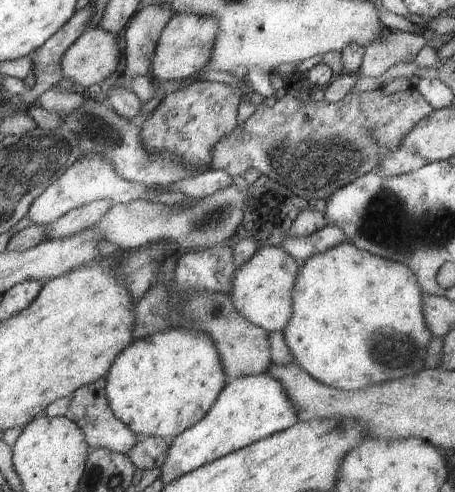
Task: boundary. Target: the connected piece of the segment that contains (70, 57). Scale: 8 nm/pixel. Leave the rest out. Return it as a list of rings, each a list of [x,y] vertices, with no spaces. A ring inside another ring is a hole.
[[[92,27],[84,31],[63,54],[61,60],[63,75],[74,82],[77,90],[86,93],[94,91],[105,78],[114,74],[118,64],[120,64],[118,37],[102,27]]]

